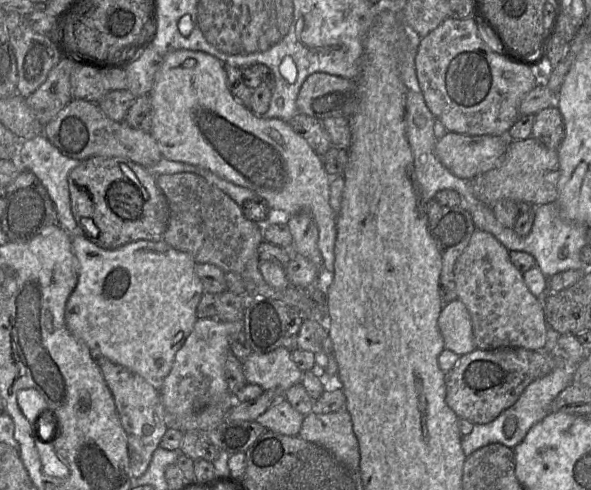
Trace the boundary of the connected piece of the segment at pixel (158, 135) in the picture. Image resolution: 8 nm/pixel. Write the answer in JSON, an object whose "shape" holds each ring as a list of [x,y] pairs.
{"shape":[[[182,49],[165,54],[148,96],[153,110],[149,133],[164,159],[208,169],[236,185],[254,191],[266,200],[270,211],[276,216],[289,218],[299,212],[310,213],[319,230],[318,248],[323,272],[333,276],[337,215],[329,202],[331,178],[324,168],[322,157],[287,121],[258,116],[244,106],[227,86],[224,63],[202,51]]]}

